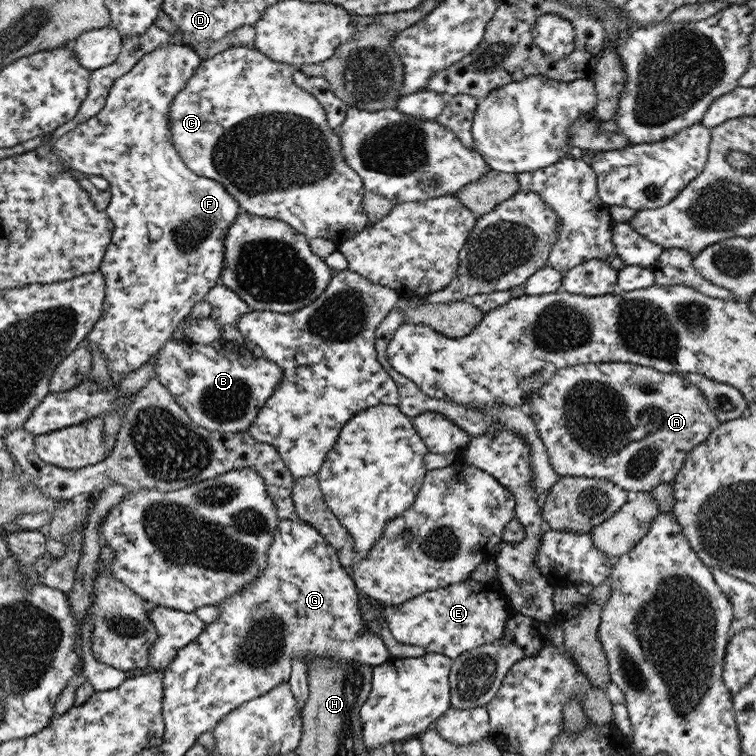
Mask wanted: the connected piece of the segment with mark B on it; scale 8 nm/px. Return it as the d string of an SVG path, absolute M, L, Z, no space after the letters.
M172 338L154 355L154 362L155 377L170 391L192 422L209 432L247 431L283 375L277 364L264 357L256 357L243 345L222 338L210 344L193 343L190 340L176 341Z

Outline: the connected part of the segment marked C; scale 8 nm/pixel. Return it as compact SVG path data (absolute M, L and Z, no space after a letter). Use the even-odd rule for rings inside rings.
M246 46L230 47L228 50L218 53L208 60L203 60L198 65L192 77L188 79L184 88L176 94L170 105L168 128L170 128L172 144L174 144L174 148L180 154L182 162L192 169L192 172L196 172L196 176L208 177L208 179L224 185L224 189L239 204L241 212L268 219L282 220L308 239L316 237L326 238L327 240L332 240L336 246L340 246L346 240L355 237L362 229L366 229L369 226L368 218L362 207L363 195L366 190L364 189L360 175L356 174L344 162L344 156L340 154L342 144L339 132L329 126L322 105L312 96L312 93L306 92L306 90L300 88L293 81L296 70L292 64L270 60L268 56L260 54L256 48L246 48Z

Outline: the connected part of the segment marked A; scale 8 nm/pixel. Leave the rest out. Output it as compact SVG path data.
M625 362L588 363L579 364L573 367L558 369L547 384L540 389L534 389L526 399L524 399L525 409L534 420L538 434L547 450L549 464L556 474L562 476L576 476L595 479L608 480L620 488L630 492L651 491L660 484L672 483L674 477L687 460L688 453L697 444L708 438L708 435L719 425L719 420L714 416L712 410L708 408L706 398L702 396L700 388L694 386L685 375L680 373L658 372L654 368L640 366L640 364L630 364Z

